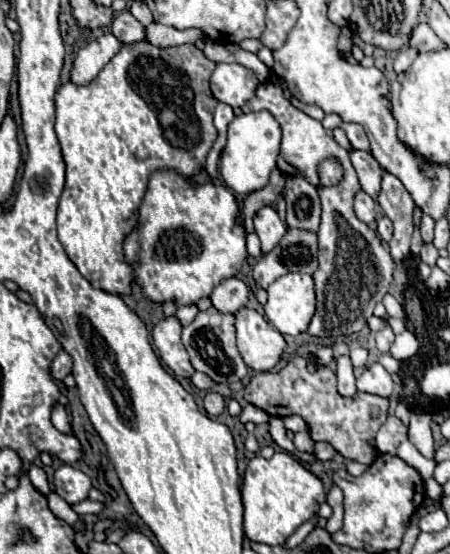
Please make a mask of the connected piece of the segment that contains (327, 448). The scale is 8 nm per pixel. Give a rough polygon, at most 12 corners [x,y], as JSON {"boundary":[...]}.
{"boundary":[[316,443],[314,455],[320,461],[334,457],[330,443]]}

